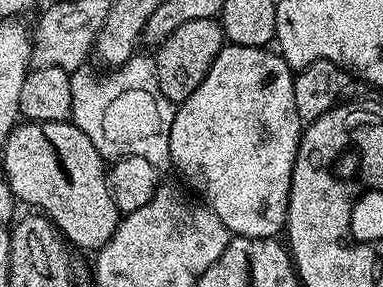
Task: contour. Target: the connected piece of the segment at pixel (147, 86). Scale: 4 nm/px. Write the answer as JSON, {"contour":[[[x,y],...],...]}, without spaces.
{"contour":[[[136,54],[126,64],[108,71],[111,72],[108,76],[94,76],[87,71],[71,73],[71,120],[85,133],[89,142],[97,146],[99,155],[104,158],[136,156],[145,158],[145,162],[160,170],[170,169],[169,130],[173,126],[176,105],[161,94],[154,55]]]}

